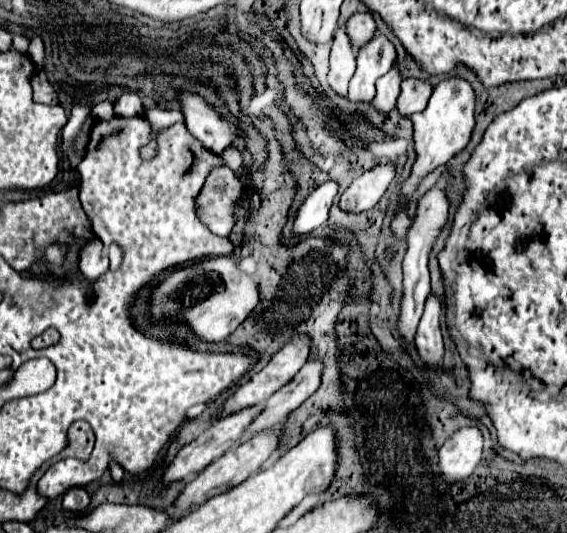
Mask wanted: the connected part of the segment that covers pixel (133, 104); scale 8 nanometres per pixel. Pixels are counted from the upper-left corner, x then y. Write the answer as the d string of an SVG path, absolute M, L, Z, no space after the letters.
M126 91L114 103L114 111L118 117L140 117L144 113L142 97L136 91Z

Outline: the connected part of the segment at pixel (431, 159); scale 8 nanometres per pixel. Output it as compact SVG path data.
M448 77L442 83L438 83L438 87L434 89L428 107L420 113L414 113L410 117L410 121L414 123L414 151L416 151L416 161L412 163L412 171L410 175L400 183L400 211L392 217L390 221L390 229L392 229L392 243L386 247L386 255L394 257L396 255L396 247L402 239L406 239L408 229L412 225L412 217L408 215L408 207L412 201L412 195L418 191L420 181L432 173L436 167L448 163L458 151L462 151L472 135L474 129L474 91L472 87L464 81L464 79L454 79Z

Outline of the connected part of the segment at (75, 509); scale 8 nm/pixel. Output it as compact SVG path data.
M74 487L66 491L62 497L62 505L70 513L84 513L88 509L88 503L90 503L90 495L84 487Z

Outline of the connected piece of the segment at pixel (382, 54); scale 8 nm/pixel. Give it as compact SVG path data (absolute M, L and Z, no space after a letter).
M376 35L364 49L356 53L356 73L350 81L348 101L370 103L376 95L376 79L380 79L396 61L394 45L384 37Z

